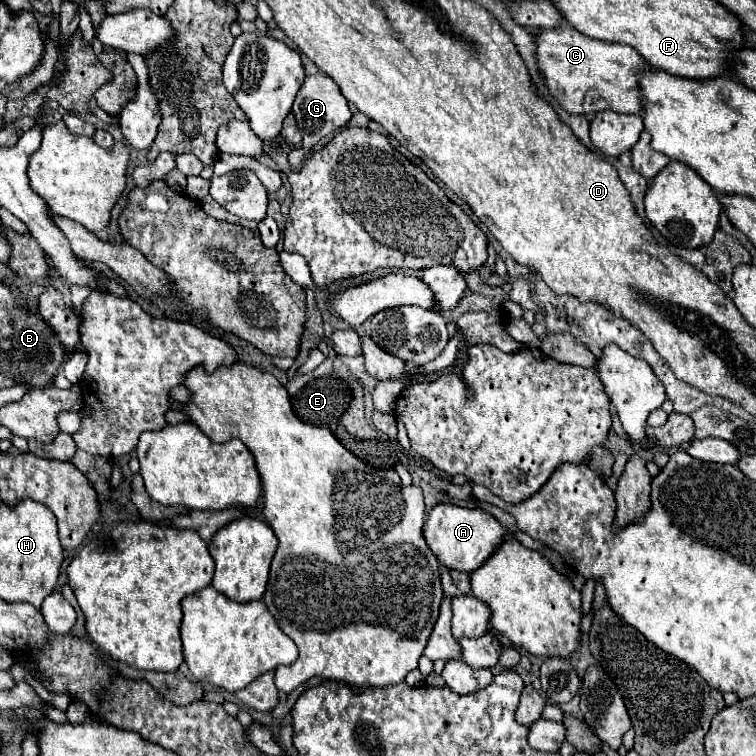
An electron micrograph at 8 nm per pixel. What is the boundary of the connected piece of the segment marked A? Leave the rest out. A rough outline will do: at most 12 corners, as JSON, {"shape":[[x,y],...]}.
{"shape":[[438,504],[424,538],[438,562],[474,572],[514,536],[480,508]]}

